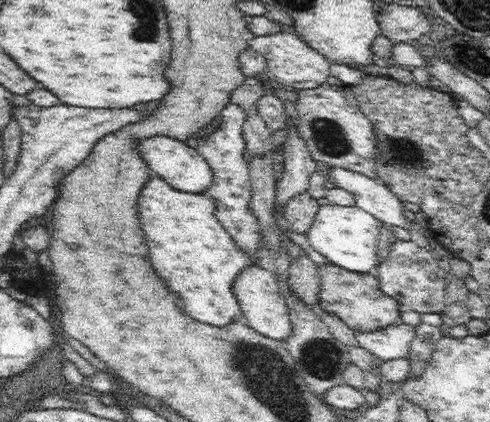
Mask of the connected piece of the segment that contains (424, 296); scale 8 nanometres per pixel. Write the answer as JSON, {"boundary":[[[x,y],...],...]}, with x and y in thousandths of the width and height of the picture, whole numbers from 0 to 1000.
{"boundary":[[[810,566],[796,602],[771,626],[776,682],[784,697],[806,706],[820,732],[902,744],[916,713],[910,701],[910,647],[898,635],[894,618],[896,609],[845,571]]]}

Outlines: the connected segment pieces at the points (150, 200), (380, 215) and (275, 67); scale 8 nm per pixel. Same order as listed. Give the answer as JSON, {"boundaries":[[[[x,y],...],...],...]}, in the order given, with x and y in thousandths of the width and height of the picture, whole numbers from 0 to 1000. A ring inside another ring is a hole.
{"boundaries":[[[[314,410],[298,436],[298,450],[286,460],[282,498],[318,645],[339,659],[347,687],[367,697],[384,744],[402,761],[461,773],[478,754],[492,751],[494,732],[473,678],[486,649],[522,616],[490,592],[445,526],[435,505],[435,469],[414,455],[367,455]]],[[[678,396],[676,408],[665,415],[665,427],[680,431],[686,443],[722,457],[729,491],[753,502],[773,526],[794,536],[837,540],[837,526],[824,509],[822,481],[796,455],[780,424],[761,424],[694,396]]],[[[576,71],[569,81],[510,85],[508,109],[543,135],[541,171],[547,185],[563,190],[580,204],[598,204],[604,216],[647,206],[673,182],[676,149],[671,142],[633,114],[606,81]]]]}

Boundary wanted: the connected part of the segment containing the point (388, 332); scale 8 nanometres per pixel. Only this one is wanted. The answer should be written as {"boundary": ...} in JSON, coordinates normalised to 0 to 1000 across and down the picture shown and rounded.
{"boundary":[[[816,761],[763,787],[722,784],[735,820],[786,858],[831,846],[847,787],[845,773]]]}

